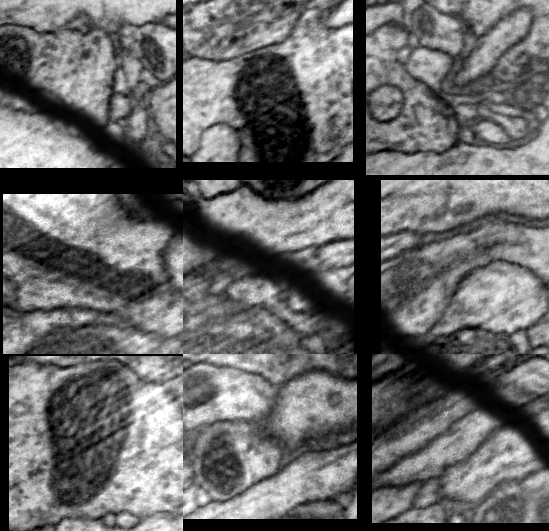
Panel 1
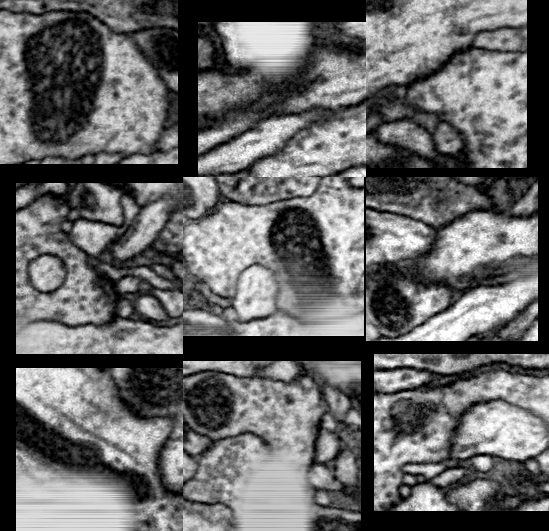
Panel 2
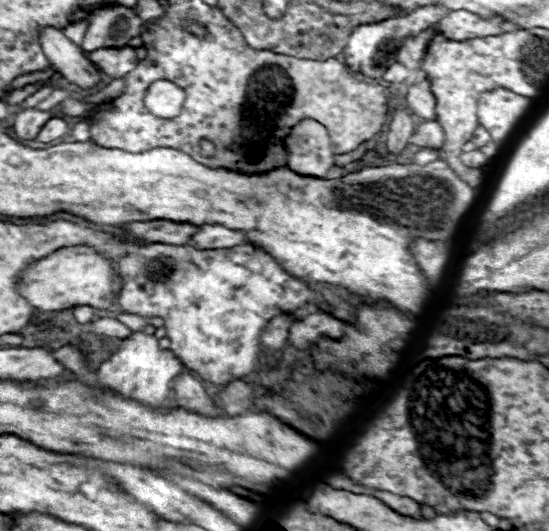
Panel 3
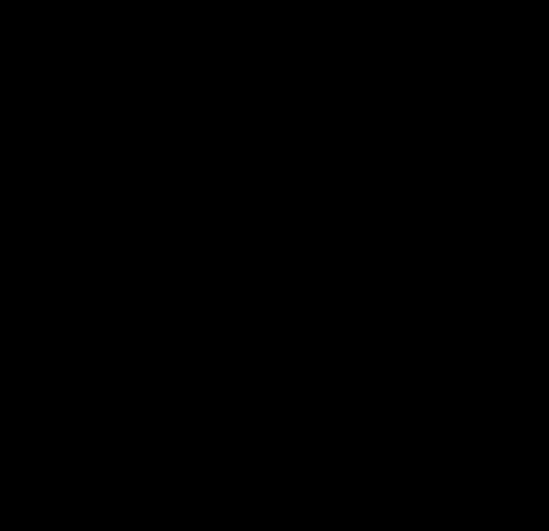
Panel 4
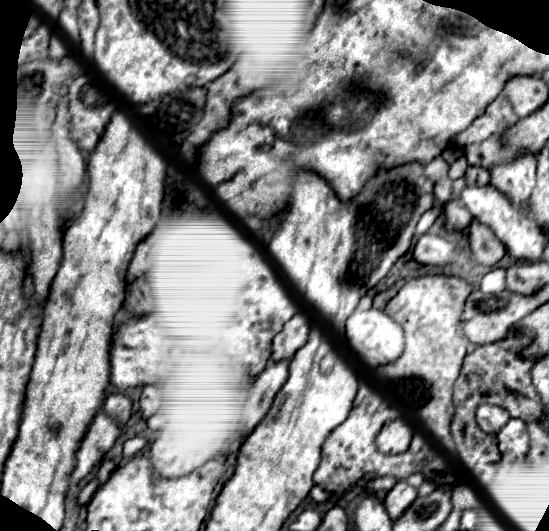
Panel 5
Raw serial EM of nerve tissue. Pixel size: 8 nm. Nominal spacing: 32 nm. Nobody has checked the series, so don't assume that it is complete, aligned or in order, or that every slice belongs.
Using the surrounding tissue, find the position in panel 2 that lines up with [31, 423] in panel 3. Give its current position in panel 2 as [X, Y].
[363, 80]

